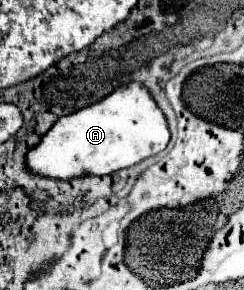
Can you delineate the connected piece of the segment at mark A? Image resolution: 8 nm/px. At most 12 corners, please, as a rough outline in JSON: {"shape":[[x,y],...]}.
{"shape":[[142,83],[60,117],[28,151],[52,179],[110,175],[166,149]]}

